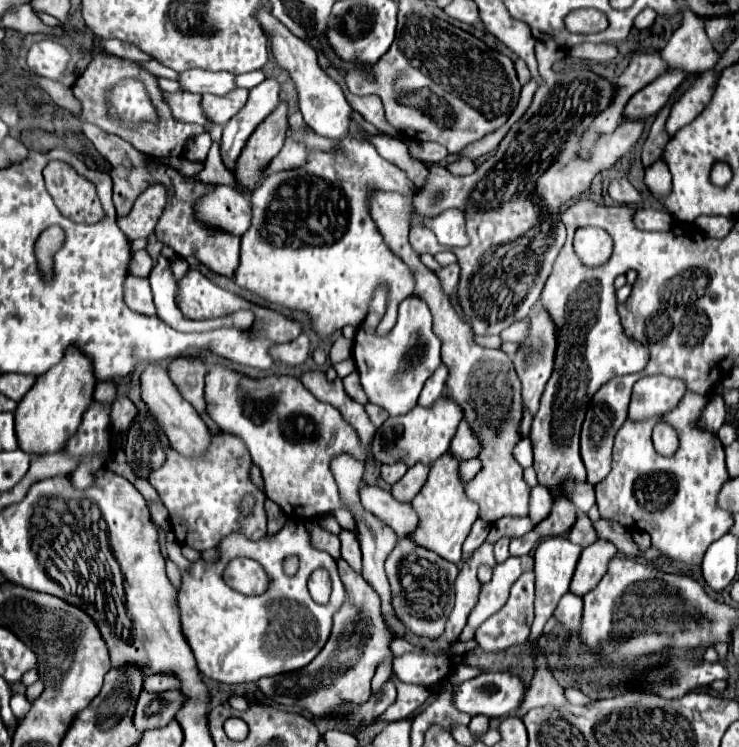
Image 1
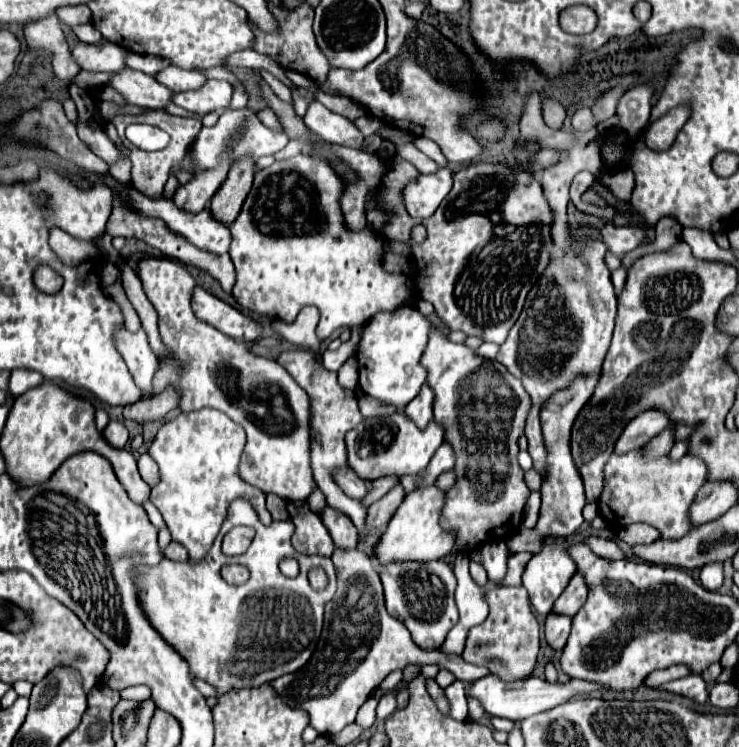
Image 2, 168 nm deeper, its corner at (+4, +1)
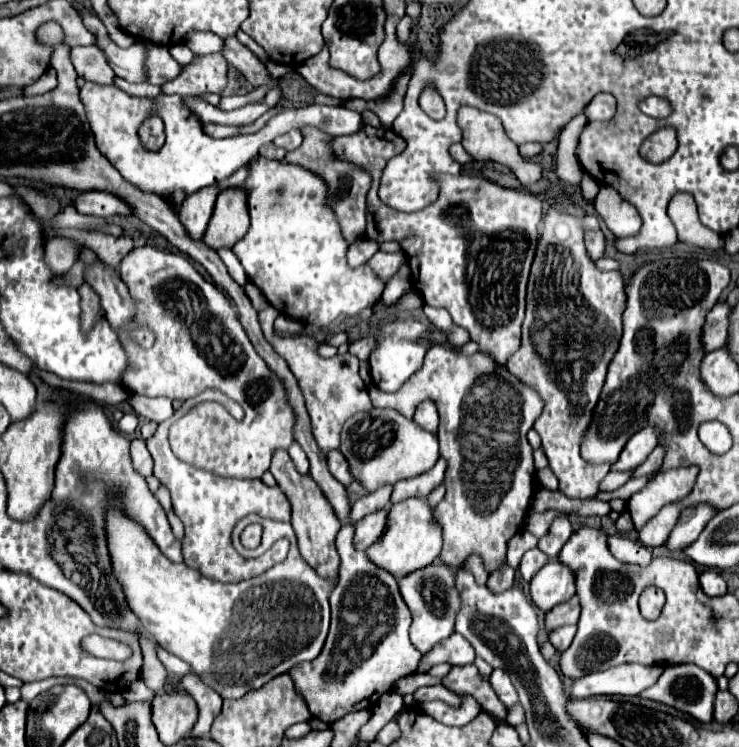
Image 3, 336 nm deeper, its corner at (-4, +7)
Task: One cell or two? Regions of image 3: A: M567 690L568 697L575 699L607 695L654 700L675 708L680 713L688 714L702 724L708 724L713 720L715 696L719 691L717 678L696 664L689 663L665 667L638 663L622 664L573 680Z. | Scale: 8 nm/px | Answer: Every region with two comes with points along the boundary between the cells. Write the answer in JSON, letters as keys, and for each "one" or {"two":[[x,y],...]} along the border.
{"A":{"two":[[664,667],[655,682],[644,689],[638,697]]}}

